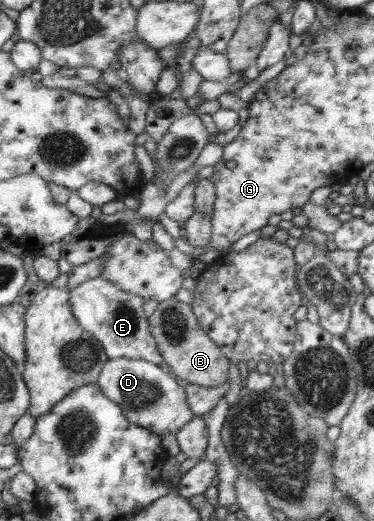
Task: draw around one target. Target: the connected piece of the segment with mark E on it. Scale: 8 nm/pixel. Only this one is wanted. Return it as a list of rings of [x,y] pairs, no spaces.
[[[100,276],[71,288],[69,296],[73,315],[79,325],[101,342],[109,359],[130,358],[156,365],[163,364],[163,355],[149,331],[148,318],[144,315],[144,303],[140,296],[122,292],[115,287],[115,284]]]

